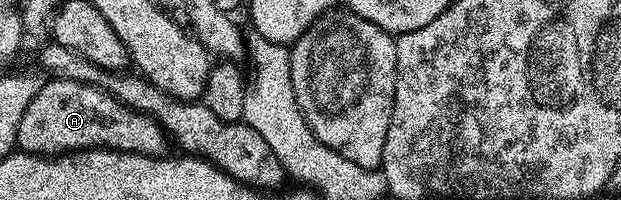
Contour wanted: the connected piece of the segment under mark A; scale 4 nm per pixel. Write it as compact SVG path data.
M91 86L88 98L48 98L48 94L44 94L44 98L40 98L40 110L26 108L22 124L18 124L16 141L21 151L45 156L97 148L160 156L165 153L166 135L156 119L124 106L99 86Z

